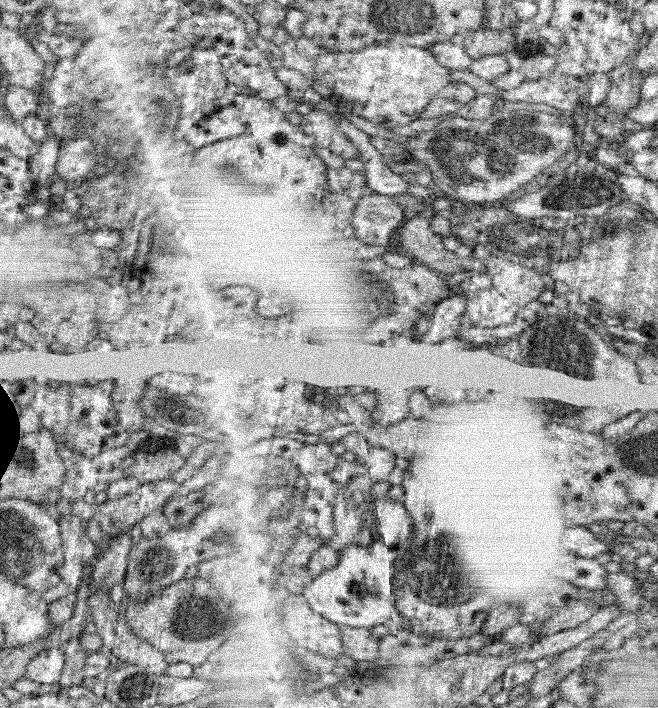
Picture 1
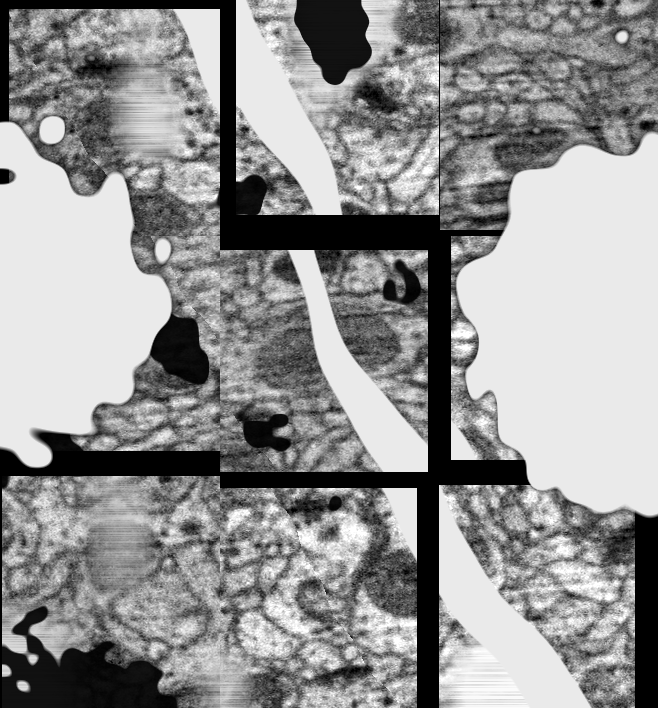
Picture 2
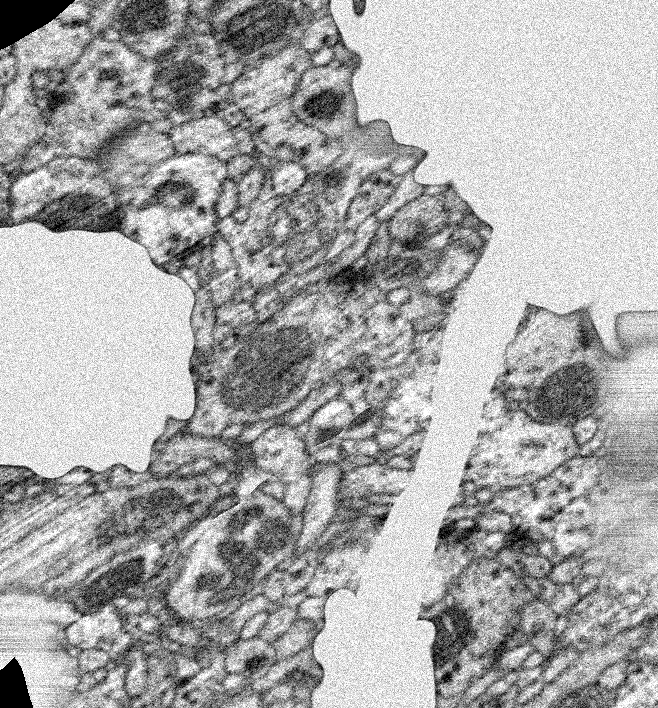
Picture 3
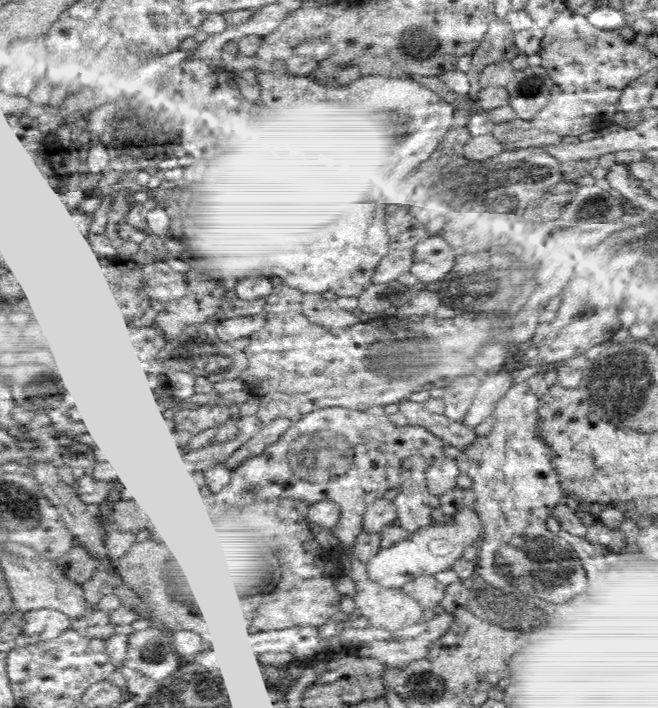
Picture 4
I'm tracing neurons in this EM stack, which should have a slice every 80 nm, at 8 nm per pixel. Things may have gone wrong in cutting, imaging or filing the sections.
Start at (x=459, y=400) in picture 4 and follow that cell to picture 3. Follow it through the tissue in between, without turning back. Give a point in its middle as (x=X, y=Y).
(x=197, y=322)

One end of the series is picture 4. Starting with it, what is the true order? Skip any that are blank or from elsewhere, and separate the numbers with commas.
4, 1, 3, 2

